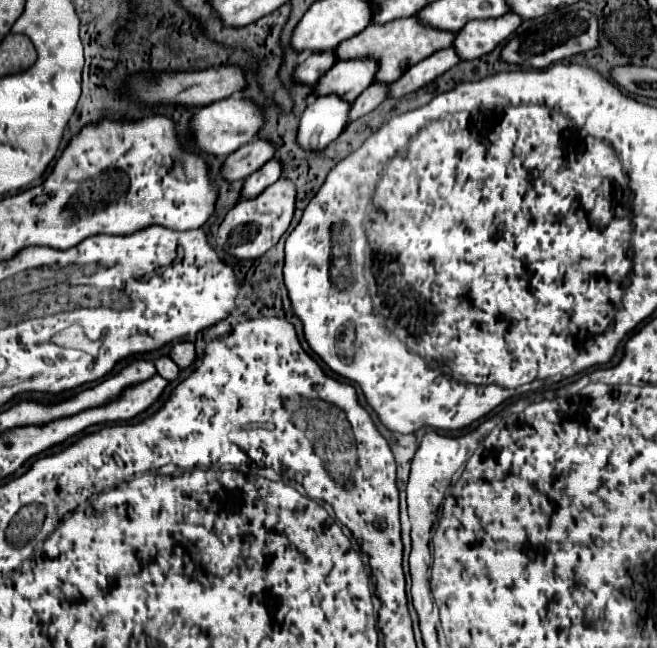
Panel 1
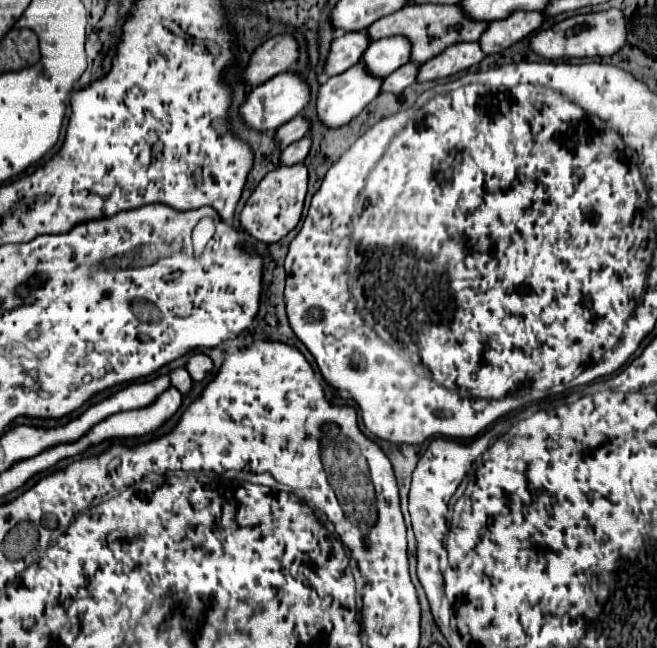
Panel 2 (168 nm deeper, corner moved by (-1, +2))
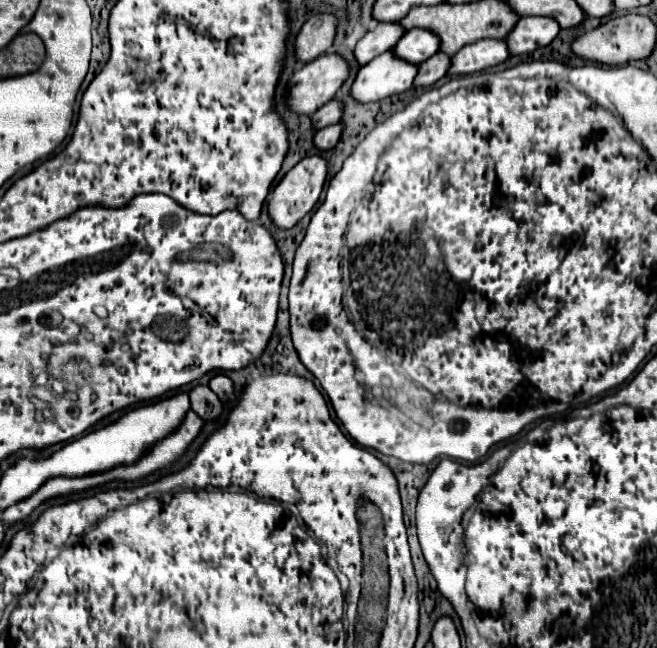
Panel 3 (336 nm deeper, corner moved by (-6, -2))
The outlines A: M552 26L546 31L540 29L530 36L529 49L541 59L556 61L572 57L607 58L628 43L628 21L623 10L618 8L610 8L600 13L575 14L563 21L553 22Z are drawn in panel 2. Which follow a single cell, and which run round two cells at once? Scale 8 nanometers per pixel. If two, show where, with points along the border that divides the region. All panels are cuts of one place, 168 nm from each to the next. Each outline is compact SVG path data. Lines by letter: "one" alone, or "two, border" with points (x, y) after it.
A: one

